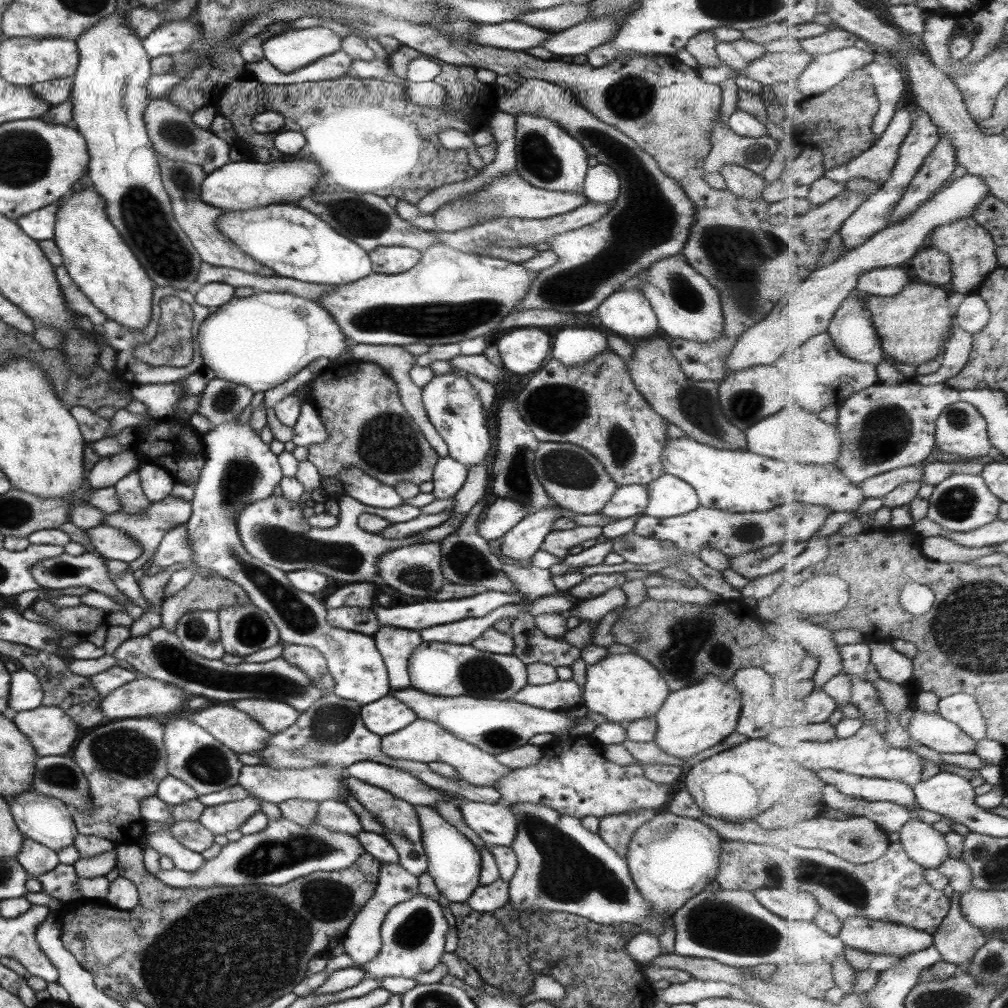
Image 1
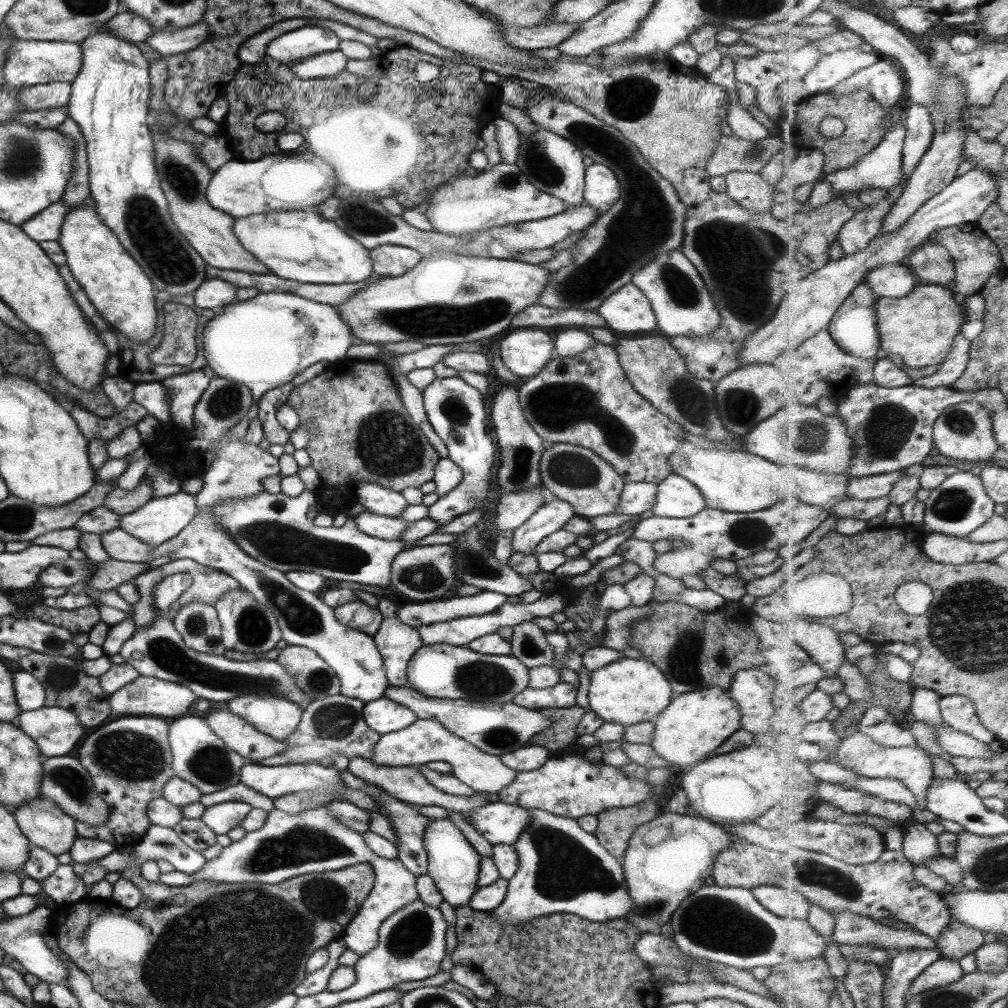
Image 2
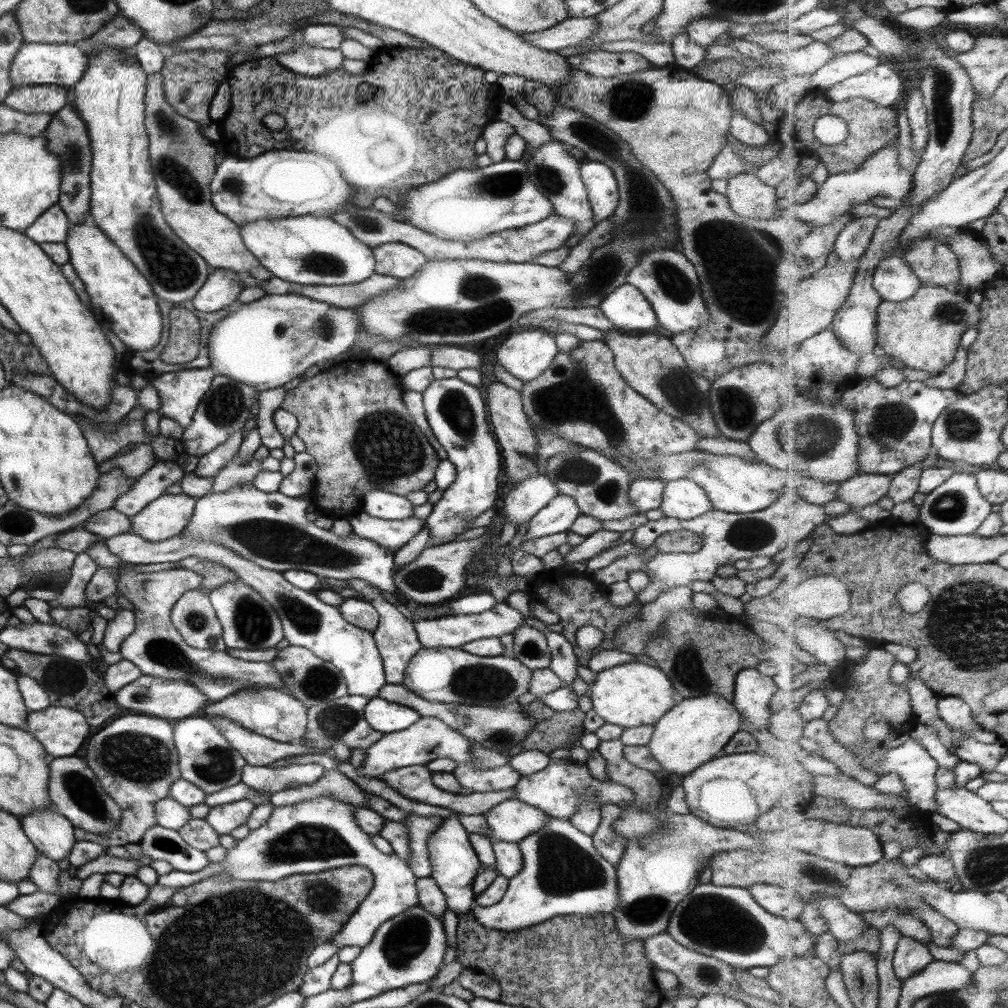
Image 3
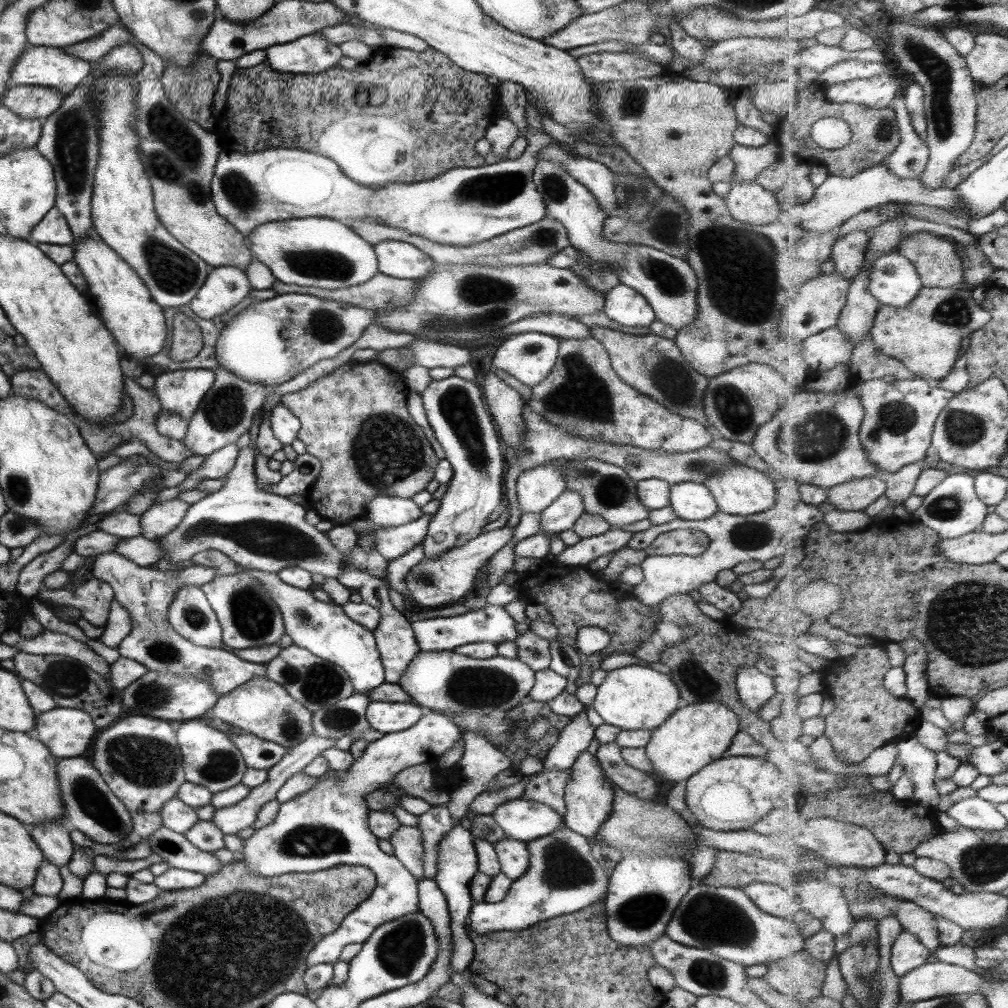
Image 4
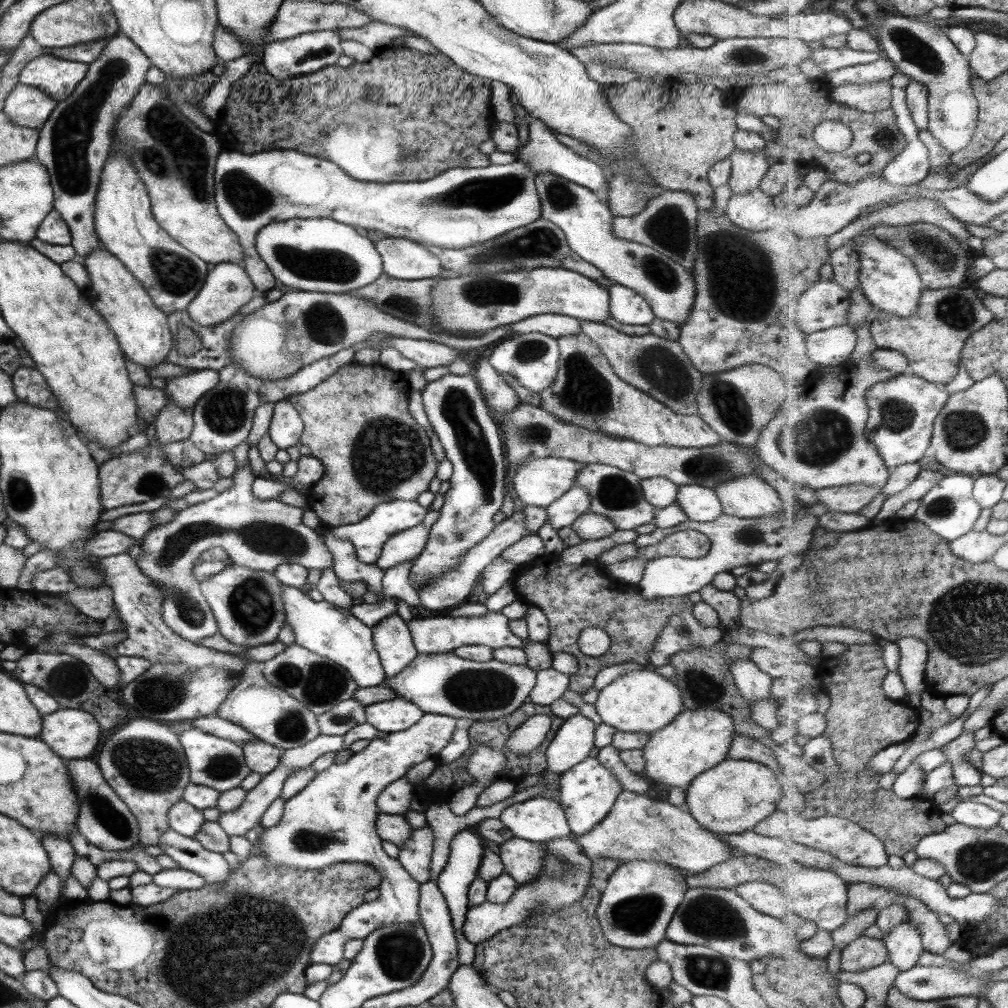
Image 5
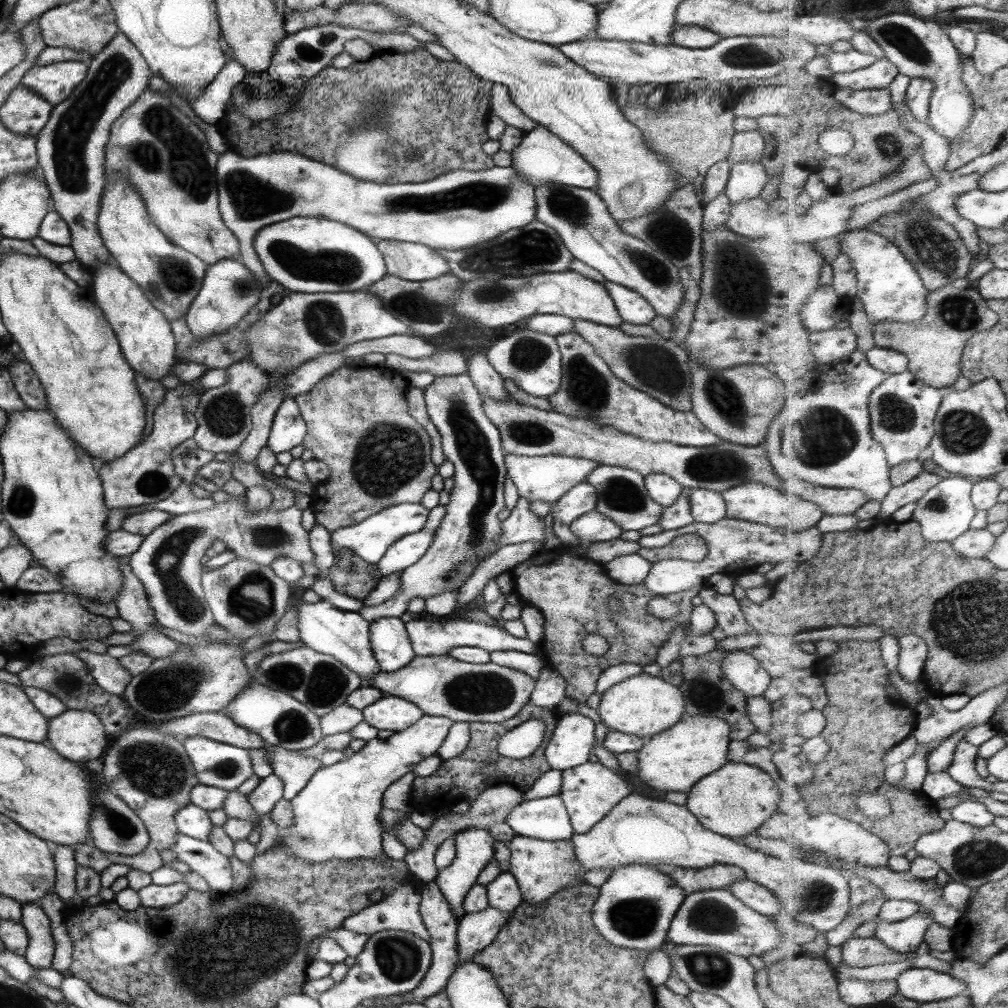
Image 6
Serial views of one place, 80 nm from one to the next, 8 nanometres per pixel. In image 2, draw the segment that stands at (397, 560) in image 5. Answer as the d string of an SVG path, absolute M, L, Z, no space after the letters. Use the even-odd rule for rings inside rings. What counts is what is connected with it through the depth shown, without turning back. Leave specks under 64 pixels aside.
M360 512L354 518L355 526L367 536L381 540L400 540L404 530L412 523L399 517L379 516L372 512Z

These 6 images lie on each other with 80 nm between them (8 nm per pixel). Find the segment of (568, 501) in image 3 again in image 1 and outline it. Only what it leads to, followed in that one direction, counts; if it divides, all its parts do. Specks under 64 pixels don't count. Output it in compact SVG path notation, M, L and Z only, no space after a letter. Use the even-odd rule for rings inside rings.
M559 506L526 514L503 536L500 553L507 558L528 561L540 548L543 539L552 531L552 524L560 517Z

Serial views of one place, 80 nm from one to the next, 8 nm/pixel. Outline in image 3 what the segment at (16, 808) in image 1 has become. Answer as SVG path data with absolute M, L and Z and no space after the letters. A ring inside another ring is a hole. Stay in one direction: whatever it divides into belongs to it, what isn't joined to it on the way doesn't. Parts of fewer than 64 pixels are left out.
M48 808L34 810L19 818L25 836L43 856L59 862L68 856L76 843L74 827L63 816Z

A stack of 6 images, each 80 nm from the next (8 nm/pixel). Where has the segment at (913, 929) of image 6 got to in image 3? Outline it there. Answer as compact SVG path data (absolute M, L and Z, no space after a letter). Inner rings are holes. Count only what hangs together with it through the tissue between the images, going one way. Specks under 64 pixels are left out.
M903 936L894 954L894 969L903 984L907 977L918 973L935 960L927 944Z

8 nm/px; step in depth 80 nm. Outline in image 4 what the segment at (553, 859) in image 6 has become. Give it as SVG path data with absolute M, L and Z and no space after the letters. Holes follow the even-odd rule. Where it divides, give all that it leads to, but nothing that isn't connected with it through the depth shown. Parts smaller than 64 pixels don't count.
M501 839L492 844L500 872L512 881L517 880L528 869L528 848L527 843L513 839Z

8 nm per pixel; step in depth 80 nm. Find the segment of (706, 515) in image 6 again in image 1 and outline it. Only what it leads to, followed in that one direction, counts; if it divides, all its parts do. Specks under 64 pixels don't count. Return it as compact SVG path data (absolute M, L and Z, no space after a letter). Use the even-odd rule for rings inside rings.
M665 472L646 487L648 488L648 505L642 512L645 516L655 518L681 516L700 505L697 493L690 484Z

